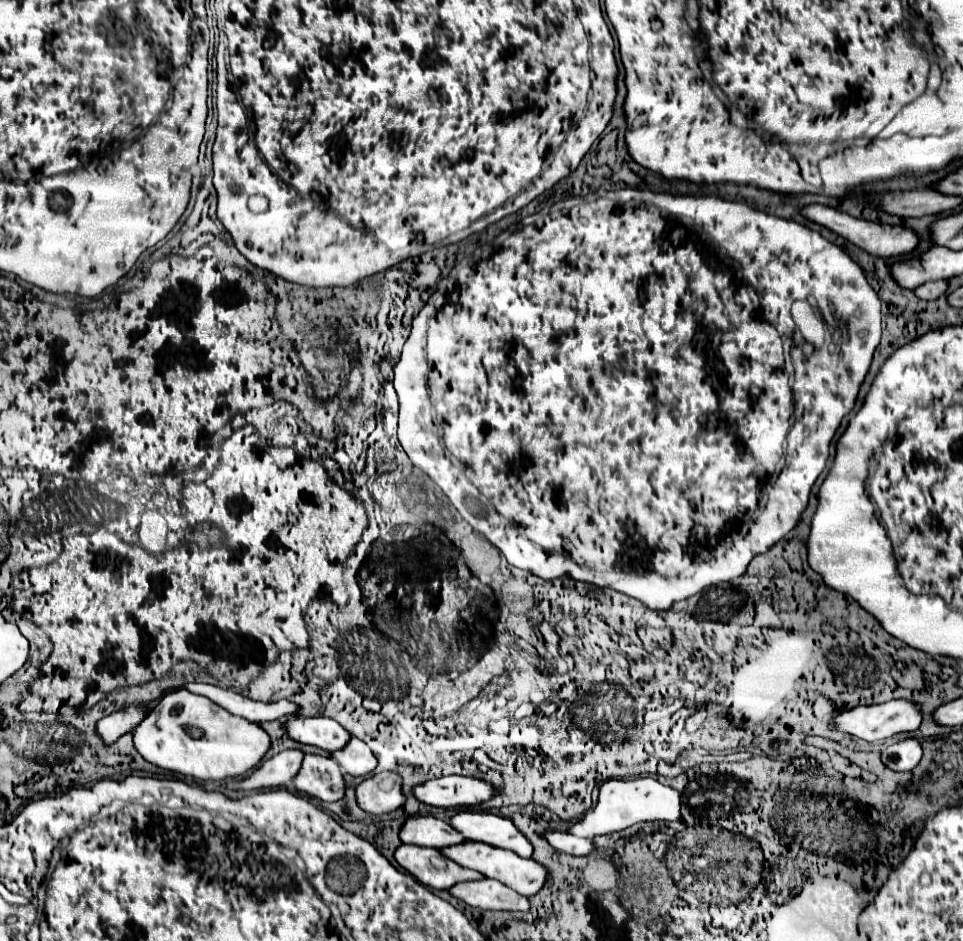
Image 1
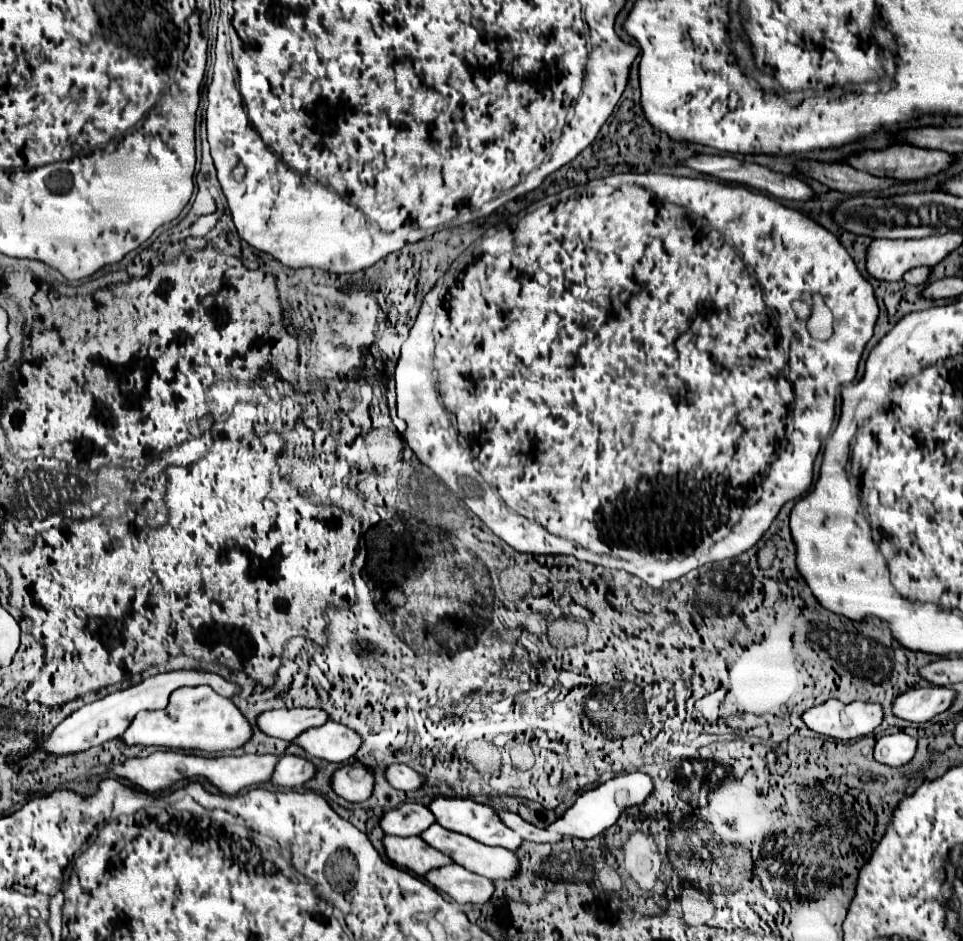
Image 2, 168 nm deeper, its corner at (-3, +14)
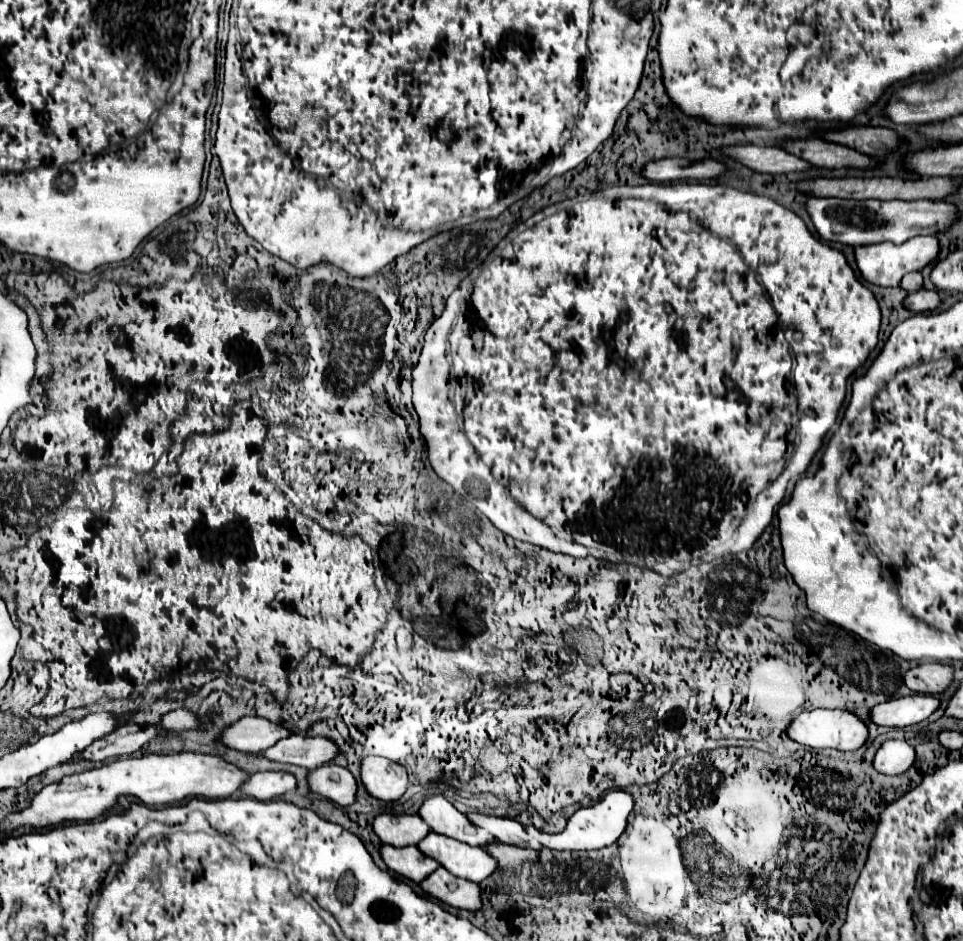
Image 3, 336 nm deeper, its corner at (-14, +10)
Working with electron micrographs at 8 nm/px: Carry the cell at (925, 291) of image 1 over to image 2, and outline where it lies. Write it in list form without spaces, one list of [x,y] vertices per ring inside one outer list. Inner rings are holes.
[[[920,266],[920,268],[912,268],[904,274],[904,282],[912,284],[912,286],[918,286],[918,284],[926,284],[928,282],[928,276],[930,276],[932,268],[928,266]]]

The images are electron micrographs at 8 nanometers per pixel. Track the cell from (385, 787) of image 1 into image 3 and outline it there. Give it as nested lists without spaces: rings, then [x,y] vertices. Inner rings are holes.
[[[323,764],[307,774],[307,782],[313,794],[319,794],[339,806],[349,806],[355,802],[357,784],[347,768]]]

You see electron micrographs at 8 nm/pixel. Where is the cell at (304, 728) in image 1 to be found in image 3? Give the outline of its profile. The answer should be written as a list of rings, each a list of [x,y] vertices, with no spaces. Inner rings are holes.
[[[241,718],[229,728],[223,730],[221,744],[231,750],[239,752],[261,752],[265,748],[271,748],[277,740],[291,736],[287,728],[281,724],[273,724],[265,718]]]

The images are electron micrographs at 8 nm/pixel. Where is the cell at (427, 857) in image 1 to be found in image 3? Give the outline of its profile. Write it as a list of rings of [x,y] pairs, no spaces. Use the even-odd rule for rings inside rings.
[[[381,844],[381,858],[387,864],[387,868],[407,880],[421,882],[425,880],[433,870],[439,868],[439,864],[425,854],[417,850],[417,846],[405,846],[397,848],[391,844]]]

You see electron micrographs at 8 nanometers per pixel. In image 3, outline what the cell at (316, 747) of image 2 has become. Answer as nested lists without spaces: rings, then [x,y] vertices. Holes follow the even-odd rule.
[[[287,736],[279,740],[275,746],[263,750],[259,756],[271,760],[271,762],[283,762],[283,764],[295,764],[303,766],[307,770],[313,770],[321,764],[327,764],[331,758],[339,754],[339,748],[329,738],[307,738],[307,736]]]

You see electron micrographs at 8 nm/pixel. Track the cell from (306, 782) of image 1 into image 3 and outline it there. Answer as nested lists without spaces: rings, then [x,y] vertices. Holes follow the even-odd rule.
[[[257,772],[251,774],[243,786],[239,788],[243,796],[251,796],[255,800],[271,800],[275,796],[285,794],[297,786],[295,778],[285,772]]]

